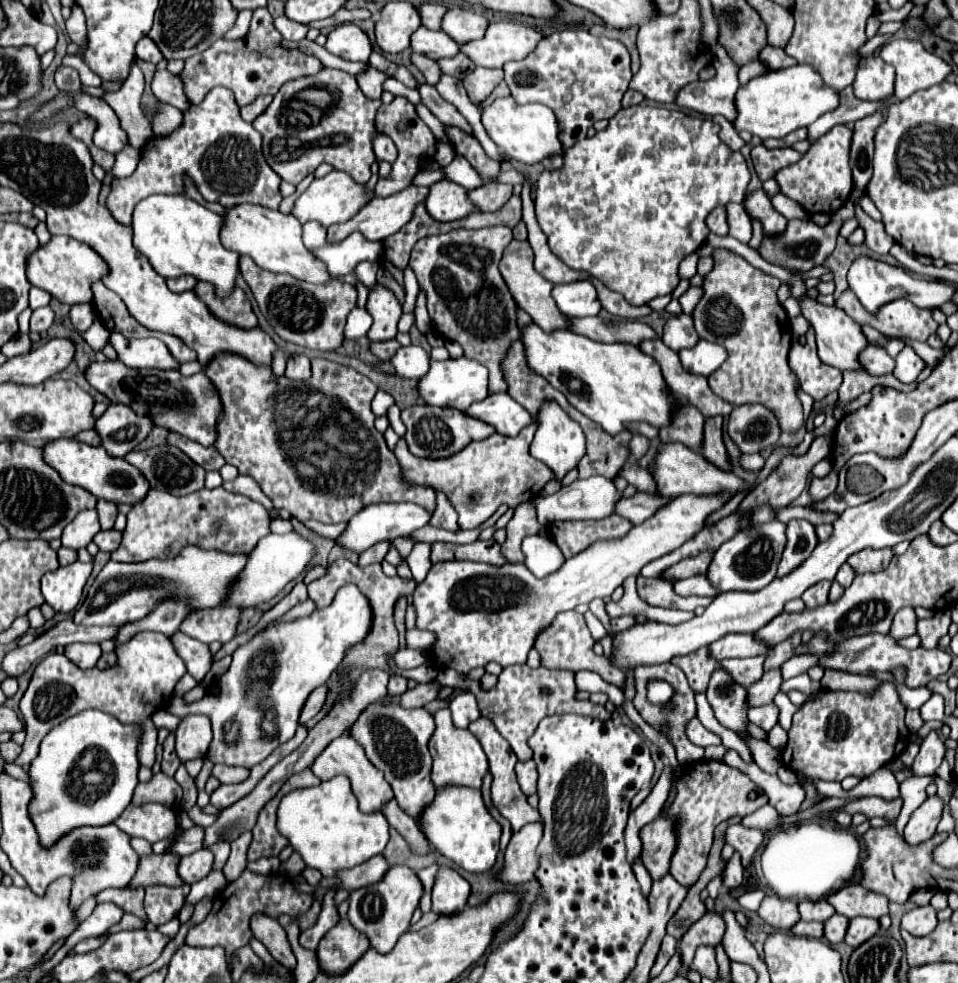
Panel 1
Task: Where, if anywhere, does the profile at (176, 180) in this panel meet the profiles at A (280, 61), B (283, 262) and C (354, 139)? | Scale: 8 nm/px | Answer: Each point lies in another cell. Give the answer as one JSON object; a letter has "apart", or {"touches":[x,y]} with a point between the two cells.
{"A":{"touches":[217,86]},"B":{"touches":[254,204]},"C":{"touches":[263,154]}}

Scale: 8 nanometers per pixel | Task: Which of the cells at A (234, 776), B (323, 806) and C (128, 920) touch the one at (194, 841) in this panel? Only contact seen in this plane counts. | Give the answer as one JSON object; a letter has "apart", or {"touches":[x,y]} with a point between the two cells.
{"A":"apart","B":"apart","C":"apart"}

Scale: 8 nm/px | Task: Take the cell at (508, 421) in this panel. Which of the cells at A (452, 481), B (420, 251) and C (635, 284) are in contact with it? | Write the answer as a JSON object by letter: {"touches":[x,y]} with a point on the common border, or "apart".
{"A":{"touches":[517,434]},"B":{"touches":[498,392]},"C":"apart"}

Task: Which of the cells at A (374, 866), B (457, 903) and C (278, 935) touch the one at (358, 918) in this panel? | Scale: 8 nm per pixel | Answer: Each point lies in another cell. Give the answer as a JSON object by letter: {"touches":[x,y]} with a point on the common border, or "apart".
{"A":{"touches":[372,884]},"B":{"touches":[434,879]},"C":"apart"}

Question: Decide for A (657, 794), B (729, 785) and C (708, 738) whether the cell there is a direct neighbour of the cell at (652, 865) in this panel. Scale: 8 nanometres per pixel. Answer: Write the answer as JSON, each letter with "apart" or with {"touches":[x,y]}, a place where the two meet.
{"A":{"touches":[640,831]},"B":{"touches":[676,840]},"C":"apart"}

